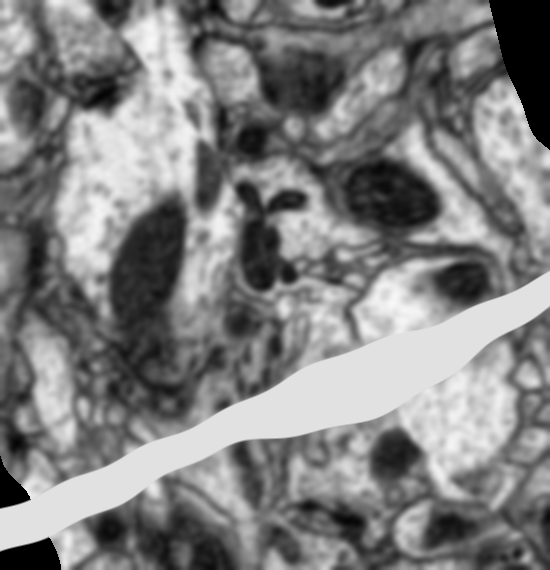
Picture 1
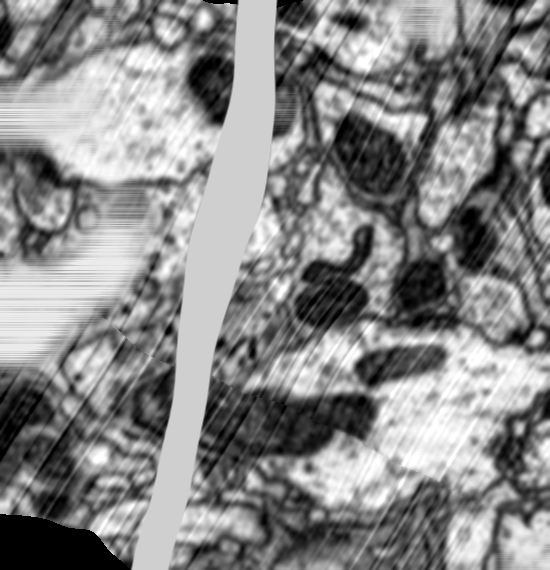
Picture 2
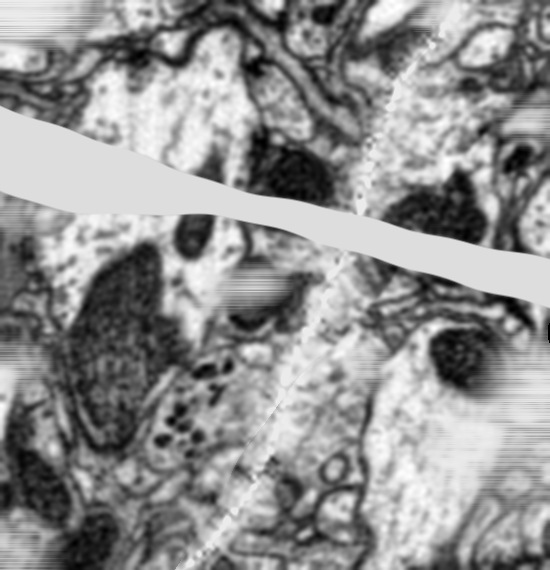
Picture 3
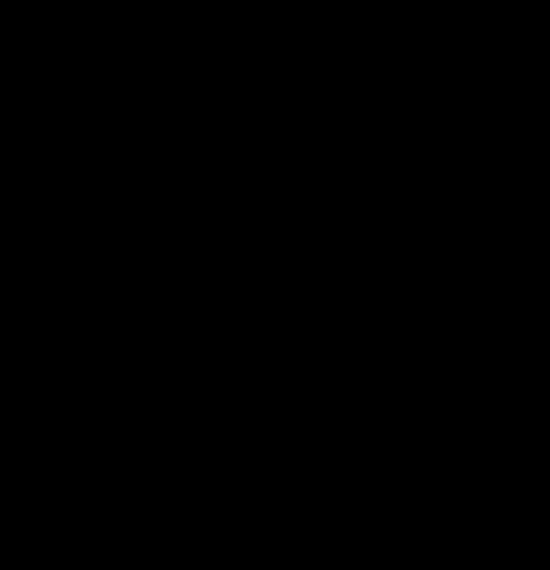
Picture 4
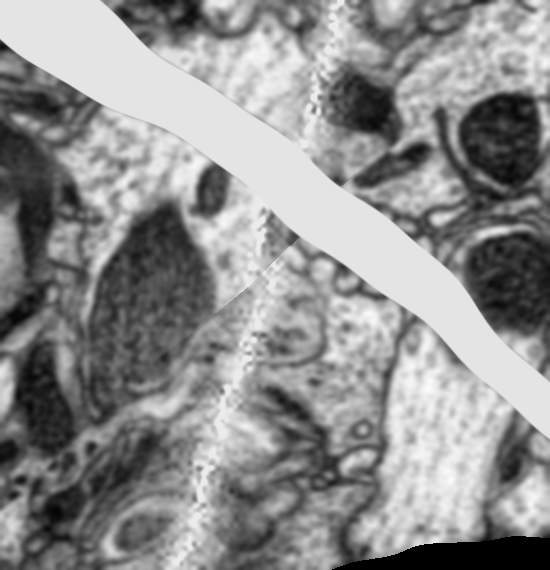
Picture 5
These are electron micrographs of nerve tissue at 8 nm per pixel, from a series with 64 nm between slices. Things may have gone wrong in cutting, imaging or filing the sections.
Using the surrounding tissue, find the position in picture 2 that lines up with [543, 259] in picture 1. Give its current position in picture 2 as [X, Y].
[290, 25]

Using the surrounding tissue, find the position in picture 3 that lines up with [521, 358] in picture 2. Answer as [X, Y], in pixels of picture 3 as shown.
[238, 54]

